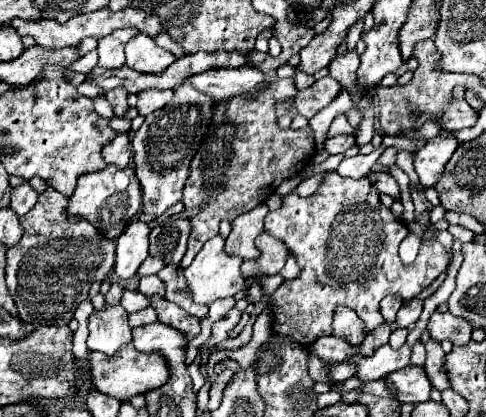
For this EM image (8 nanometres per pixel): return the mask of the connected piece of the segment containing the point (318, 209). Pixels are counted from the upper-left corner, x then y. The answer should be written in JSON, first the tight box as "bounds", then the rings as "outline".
{"bounds":[264,170,450,344],"outline":[[[336,170],[326,172],[324,180],[312,196],[302,198],[296,194],[296,190],[286,194],[282,198],[280,210],[268,212],[264,224],[266,232],[282,240],[300,266],[298,278],[284,280],[270,300],[270,312],[274,316],[272,334],[288,336],[298,344],[312,344],[318,336],[332,334],[332,314],[338,306],[352,308],[364,320],[366,332],[372,332],[378,324],[382,324],[378,304],[384,296],[400,294],[404,300],[418,296],[438,278],[438,274],[446,270],[450,262],[450,254],[446,252],[446,248],[436,238],[431,238],[422,242],[412,265],[405,265],[398,256],[398,246],[402,242],[402,236],[408,234],[408,228],[398,222],[390,208],[380,202],[380,192],[370,184],[368,178],[344,178]]]}

